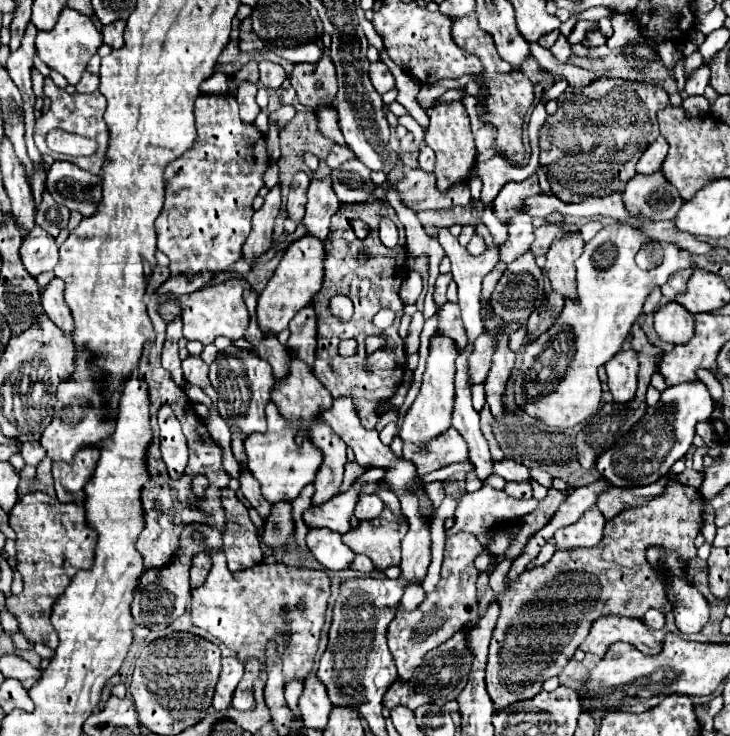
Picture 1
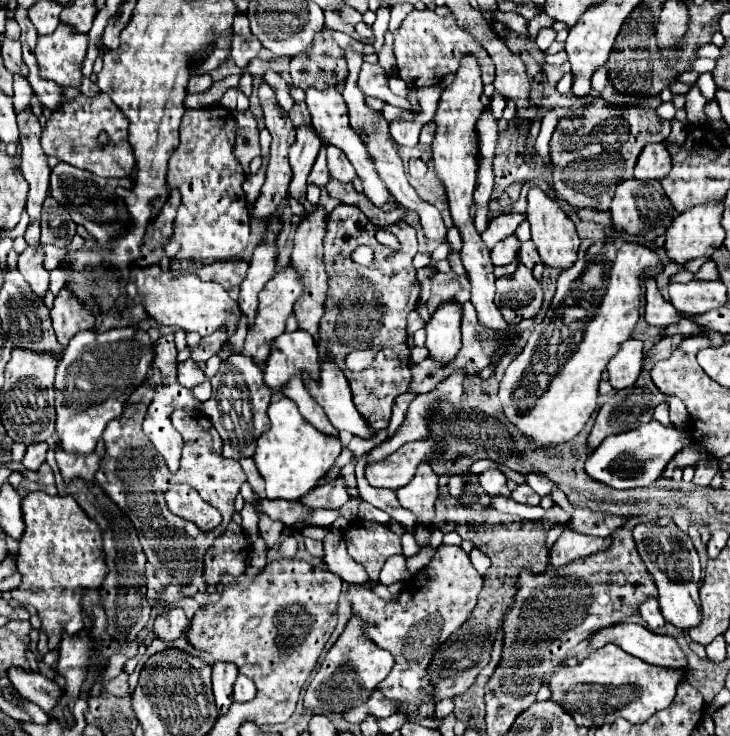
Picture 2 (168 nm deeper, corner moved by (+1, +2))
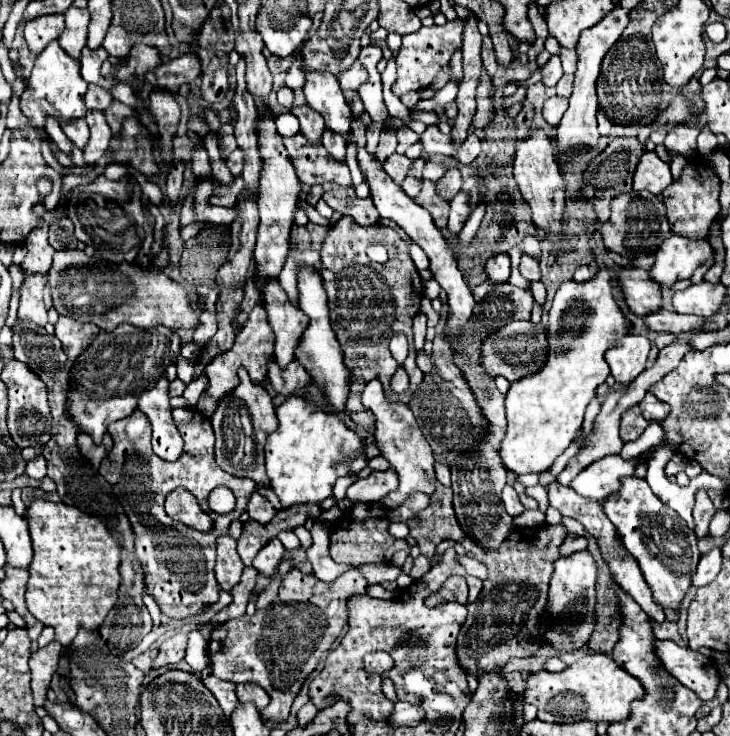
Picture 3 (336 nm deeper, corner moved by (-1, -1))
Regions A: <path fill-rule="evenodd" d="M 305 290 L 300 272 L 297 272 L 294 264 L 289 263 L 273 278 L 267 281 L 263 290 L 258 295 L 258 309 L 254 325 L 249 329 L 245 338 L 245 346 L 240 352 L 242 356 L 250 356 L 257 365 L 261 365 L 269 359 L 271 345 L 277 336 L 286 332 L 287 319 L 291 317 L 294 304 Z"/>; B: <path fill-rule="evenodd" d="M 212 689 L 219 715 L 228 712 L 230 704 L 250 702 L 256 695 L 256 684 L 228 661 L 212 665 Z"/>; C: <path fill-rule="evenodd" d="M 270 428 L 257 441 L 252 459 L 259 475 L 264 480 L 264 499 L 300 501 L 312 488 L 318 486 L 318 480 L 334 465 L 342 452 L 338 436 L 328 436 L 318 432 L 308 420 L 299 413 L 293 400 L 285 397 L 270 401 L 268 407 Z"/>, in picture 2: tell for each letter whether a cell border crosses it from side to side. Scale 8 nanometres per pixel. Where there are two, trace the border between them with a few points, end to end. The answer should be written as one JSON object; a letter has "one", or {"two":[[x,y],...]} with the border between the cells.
{"A":"one","B":{"two":[[240,673],[232,685],[232,696],[235,701]]},"C":"one"}

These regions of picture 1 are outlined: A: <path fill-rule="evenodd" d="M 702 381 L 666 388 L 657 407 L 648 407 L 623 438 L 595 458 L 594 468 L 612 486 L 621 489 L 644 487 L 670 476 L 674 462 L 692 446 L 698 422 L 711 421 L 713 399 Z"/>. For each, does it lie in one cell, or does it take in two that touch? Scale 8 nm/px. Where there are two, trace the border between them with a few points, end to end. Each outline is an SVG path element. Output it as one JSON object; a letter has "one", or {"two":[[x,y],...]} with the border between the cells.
{"A":"one"}

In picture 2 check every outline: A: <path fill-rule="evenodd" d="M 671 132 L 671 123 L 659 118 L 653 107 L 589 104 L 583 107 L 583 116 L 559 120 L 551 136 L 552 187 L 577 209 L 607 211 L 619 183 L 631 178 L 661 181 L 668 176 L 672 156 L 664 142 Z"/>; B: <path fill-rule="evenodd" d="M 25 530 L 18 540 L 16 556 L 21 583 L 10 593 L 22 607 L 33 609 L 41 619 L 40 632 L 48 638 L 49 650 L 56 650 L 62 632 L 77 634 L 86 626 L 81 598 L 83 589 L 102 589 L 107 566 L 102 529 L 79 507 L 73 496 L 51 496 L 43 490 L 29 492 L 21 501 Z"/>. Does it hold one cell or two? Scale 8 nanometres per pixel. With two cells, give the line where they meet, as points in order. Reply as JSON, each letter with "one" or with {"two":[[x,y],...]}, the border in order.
{"A":{"two":[[663,142],[650,142],[640,152],[633,168],[634,177]]},"B":"one"}

